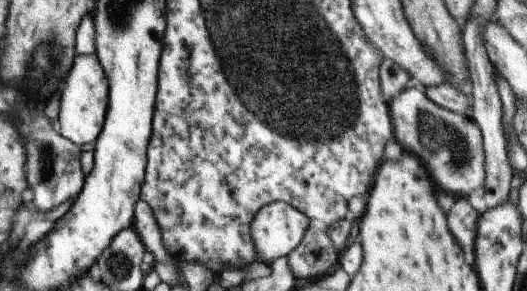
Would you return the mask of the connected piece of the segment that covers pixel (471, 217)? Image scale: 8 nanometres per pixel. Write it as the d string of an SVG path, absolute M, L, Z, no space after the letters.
M469 198L456 199L454 207L446 213L448 229L452 237L464 251L464 259L468 265L474 263L474 237L476 237L476 223L480 221L481 213L472 206Z

